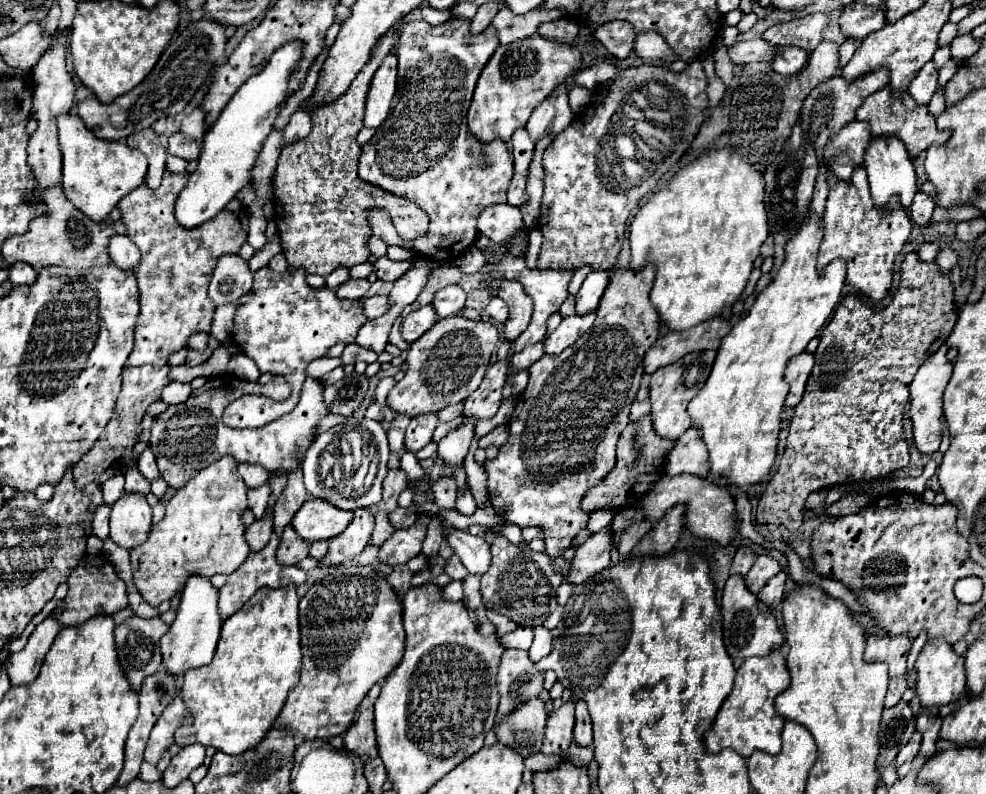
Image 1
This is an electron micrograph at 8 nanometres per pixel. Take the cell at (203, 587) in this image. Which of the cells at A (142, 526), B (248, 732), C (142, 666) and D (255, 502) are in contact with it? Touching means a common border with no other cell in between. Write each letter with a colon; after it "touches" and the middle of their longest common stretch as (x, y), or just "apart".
A: apart
B: touches (213, 655)
C: touches (159, 646)
D: apart

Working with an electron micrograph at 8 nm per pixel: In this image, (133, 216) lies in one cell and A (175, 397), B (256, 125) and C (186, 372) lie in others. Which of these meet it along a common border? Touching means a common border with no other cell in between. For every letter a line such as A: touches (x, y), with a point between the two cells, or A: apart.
A: touches (163, 389)
B: touches (197, 225)
C: touches (169, 374)

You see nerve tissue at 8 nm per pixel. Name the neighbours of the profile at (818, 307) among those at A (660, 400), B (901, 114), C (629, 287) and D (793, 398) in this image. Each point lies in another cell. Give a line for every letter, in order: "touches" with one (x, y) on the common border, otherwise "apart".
A: touches (699, 388)
B: apart
C: apart
D: touches (785, 379)

